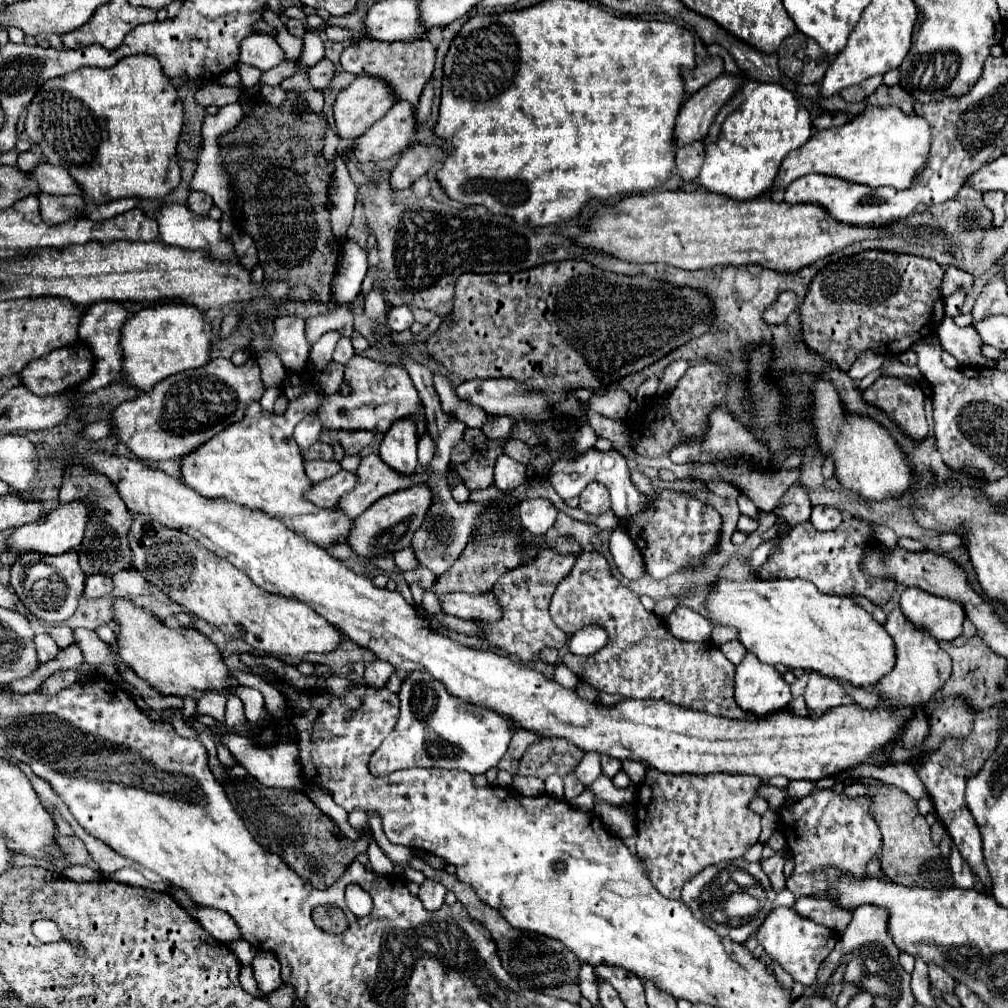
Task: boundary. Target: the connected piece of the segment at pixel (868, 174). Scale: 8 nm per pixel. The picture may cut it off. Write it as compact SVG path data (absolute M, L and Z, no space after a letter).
M873 106L839 128L815 132L805 146L789 152L789 156L785 156L781 162L777 180L773 180L771 190L787 188L793 180L811 172L873 188L891 186L903 190L909 188L915 174L923 170L929 156L929 146L931 128L923 118L915 114L907 116L897 106Z

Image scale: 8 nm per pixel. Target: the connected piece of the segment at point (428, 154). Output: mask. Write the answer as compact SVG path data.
M415 144L413 148L405 150L401 158L397 160L395 168L391 170L391 188L393 190L405 190L417 180L419 176L427 174L431 166L435 166L443 158L443 150L439 146L421 146Z

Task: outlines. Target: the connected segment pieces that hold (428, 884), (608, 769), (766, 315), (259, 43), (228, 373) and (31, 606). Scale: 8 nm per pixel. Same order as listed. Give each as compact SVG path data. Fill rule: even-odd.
M425 880L419 890L419 898L423 902L423 908L425 910L439 910L443 906L445 892L447 890L443 884L437 884L435 880Z
M601 756L601 768L603 768L603 774L613 778L621 770L621 760L611 758L611 756Z
M783 292L779 298L763 312L763 320L767 324L785 324L789 314L797 308L797 296L793 292Z
M249 34L239 48L239 62L257 66L261 72L275 68L283 58L285 54L277 40L267 34Z
M217 358L201 368L185 370L161 380L151 392L139 394L135 400L123 402L113 412L117 436L141 460L181 460L199 444L211 440L229 424L243 418L249 402L259 400L265 386L259 376L259 366L249 360L245 366L233 366L231 360Z
M27 552L21 554L17 558L17 562L11 566L11 586L15 588L19 600L25 604L25 608L39 618L41 622L49 622L49 624L59 624L65 622L77 608L77 602L83 594L85 588L85 574L79 568L77 562L77 552L65 552L59 556L45 556L45 554L37 554L37 552ZM33 564L49 564L53 568L53 574L35 582L27 582L27 568Z

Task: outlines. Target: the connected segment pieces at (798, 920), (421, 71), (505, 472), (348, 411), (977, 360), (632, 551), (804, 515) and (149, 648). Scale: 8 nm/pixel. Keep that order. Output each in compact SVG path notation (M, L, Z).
M779 906L767 916L767 920L757 930L757 940L765 948L765 952L793 976L795 982L801 982L803 986L811 986L815 982L821 962L835 948L837 932L833 932L831 928L821 926L809 918L799 916L793 908Z
M361 38L347 46L341 54L341 66L349 74L385 78L389 88L393 88L395 100L407 100L413 106L419 104L423 86L429 82L435 64L435 48L429 40L397 40L397 42L377 42Z
M501 454L495 462L495 486L505 492L515 490L519 486L519 470L525 470L525 466Z
M353 356L345 364L345 380L351 384L353 392L349 396L325 396L325 406L317 410L317 416L325 428L369 430L373 434L383 434L393 426L393 422L401 418L415 418L421 412L419 392L413 388L409 374L399 364L385 364L365 356Z
M945 316L941 326L937 328L937 336L941 342L941 348L949 354L953 354L961 366L983 366L985 358L981 356L981 338L977 336L973 326L959 328L953 318Z
M615 528L611 534L611 554L625 578L641 578L645 574L645 564L641 560L641 552L637 552L637 544L625 528Z
M793 484L785 496L781 498L779 506L775 508L775 514L783 516L783 520L789 522L789 526L795 526L797 522L809 520L811 516L811 504L809 504L809 496L805 492L805 488L801 488L801 484Z
M115 600L113 606L117 610L117 622L121 624L117 652L129 668L159 694L181 698L191 696L199 700L201 692L229 692L235 686L219 648L205 634L195 628L167 628L147 610L133 606L129 600Z

